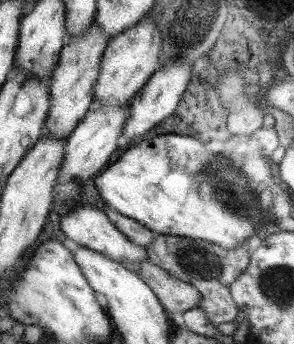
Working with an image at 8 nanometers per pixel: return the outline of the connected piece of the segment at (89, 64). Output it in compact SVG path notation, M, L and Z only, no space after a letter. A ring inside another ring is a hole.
M95 19L88 30L71 43L64 45L60 51L58 62L48 77L48 112L44 120L44 132L41 137L65 139L76 127L78 121L84 119L86 112L93 108L92 87L98 78L98 65L101 54L107 47L105 34L97 27Z

